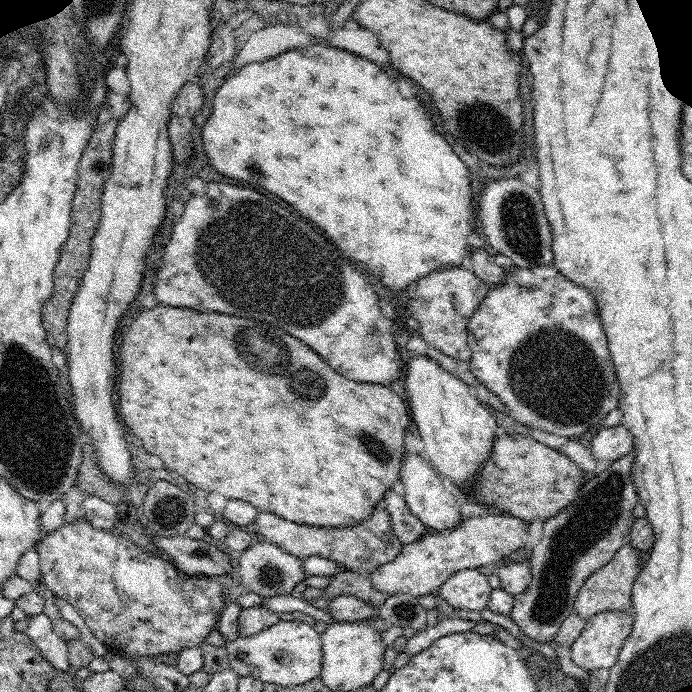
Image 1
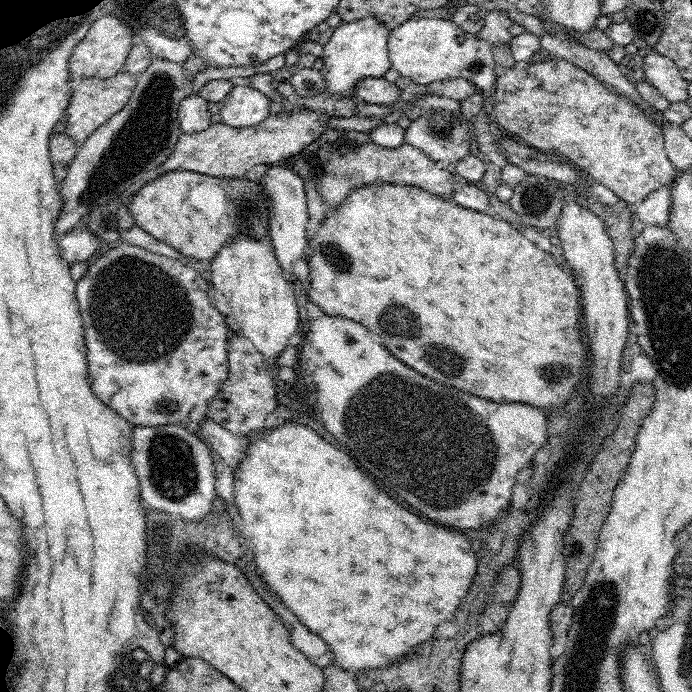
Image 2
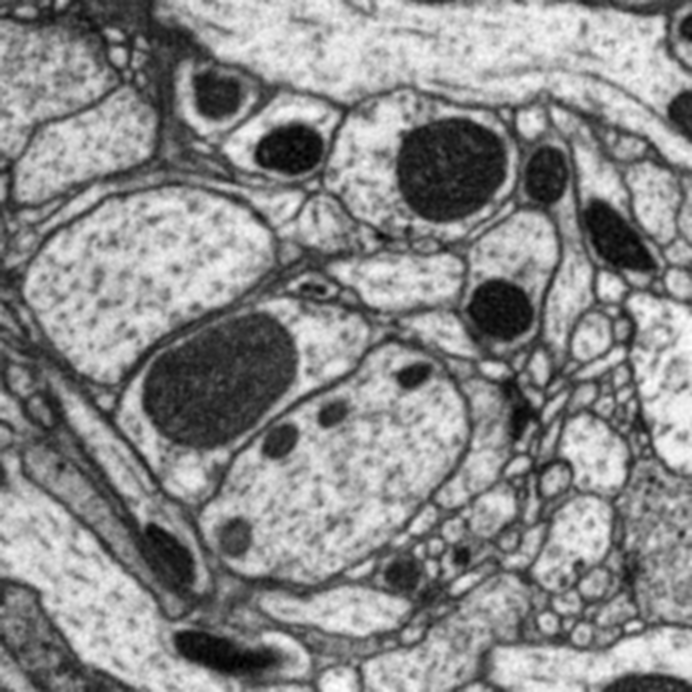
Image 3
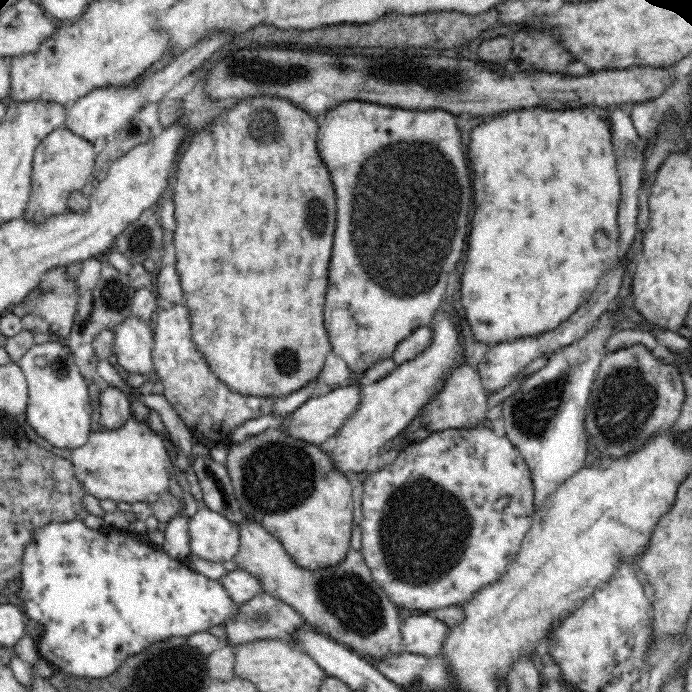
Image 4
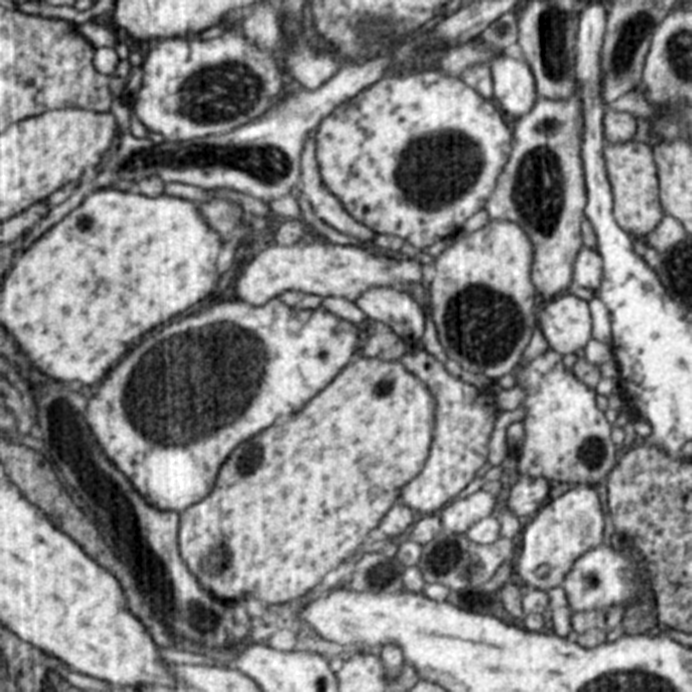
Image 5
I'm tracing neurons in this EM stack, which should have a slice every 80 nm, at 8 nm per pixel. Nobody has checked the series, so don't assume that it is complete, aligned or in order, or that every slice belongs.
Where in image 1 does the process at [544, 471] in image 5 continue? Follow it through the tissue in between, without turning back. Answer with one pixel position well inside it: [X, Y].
[352, 653]

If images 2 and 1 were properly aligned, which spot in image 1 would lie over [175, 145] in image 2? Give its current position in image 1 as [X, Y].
[530, 536]

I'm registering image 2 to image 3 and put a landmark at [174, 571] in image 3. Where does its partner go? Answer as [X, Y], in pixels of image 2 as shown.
[619, 420]

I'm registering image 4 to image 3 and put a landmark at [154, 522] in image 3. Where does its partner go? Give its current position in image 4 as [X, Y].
[330, 86]

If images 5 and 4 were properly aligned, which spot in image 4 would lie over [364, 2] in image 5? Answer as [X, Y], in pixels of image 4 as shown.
[602, 576]

